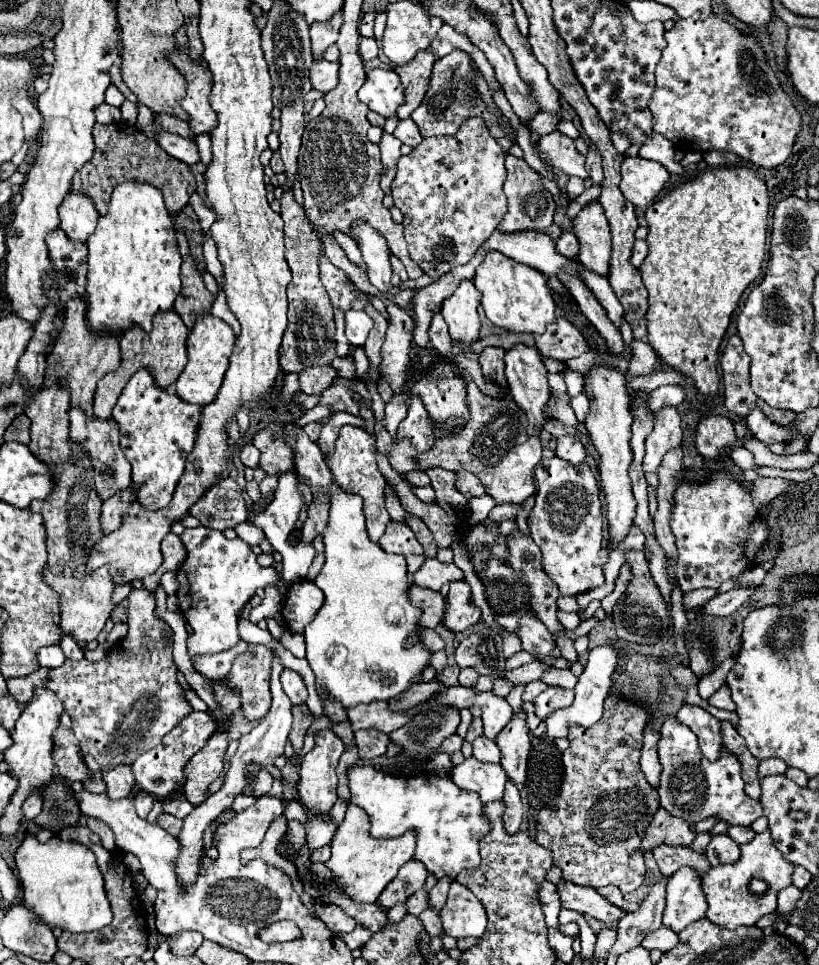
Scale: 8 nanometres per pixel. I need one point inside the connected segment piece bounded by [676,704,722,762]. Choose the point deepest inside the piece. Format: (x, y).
(705, 726)

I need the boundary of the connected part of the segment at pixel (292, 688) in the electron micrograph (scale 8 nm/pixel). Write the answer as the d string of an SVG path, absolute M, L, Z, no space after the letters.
M284 668L284 670L282 670L282 676L280 676L280 682L282 682L282 686L284 686L284 692L286 692L288 698L292 700L292 704L302 704L302 702L306 702L308 692L306 692L306 684L304 684L304 680L302 680L300 674L296 674L294 670Z

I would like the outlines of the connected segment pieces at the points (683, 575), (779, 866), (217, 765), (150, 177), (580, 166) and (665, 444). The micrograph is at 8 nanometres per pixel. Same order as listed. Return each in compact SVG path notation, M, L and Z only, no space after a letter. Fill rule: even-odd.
M729 471L714 472L704 484L682 484L676 494L670 526L678 546L678 584L684 592L718 588L724 580L754 568L754 554L764 544L768 530L758 522L750 494Z
M760 832L756 838L742 846L742 854L736 864L720 864L712 866L704 874L704 894L708 900L708 912L706 918L712 920L718 926L724 928L738 928L738 926L752 926L756 924L764 914L770 914L776 910L776 896L782 888L792 884L792 870L794 864L790 864L778 848L774 848L770 840L770 832ZM758 878L768 884L768 890L762 894L754 894L748 886L750 880Z
M216 732L210 742L192 756L192 760L186 764L186 784L184 792L188 796L188 802L194 806L204 802L204 792L210 782L214 782L222 768L224 768L224 756L228 750L228 732Z
M130 122L120 124L96 124L96 152L90 162L86 162L80 172L74 176L74 192L88 194L88 198L94 202L100 216L106 214L110 204L110 194L116 184L126 180L144 180L154 184L162 190L164 202L168 206L170 214L180 212L190 196L196 192L196 180L188 164L182 160L176 160L168 156L156 140L148 138L144 132L140 132Z
M550 132L540 140L540 152L548 158L548 164L562 170L569 176L588 178L585 157L576 149L574 140L562 132ZM552 138L552 140L550 140Z
M666 406L656 412L654 430L646 440L646 456L642 462L644 472L658 472L660 460L672 448L678 448L682 442L682 428L680 428L680 414L676 408Z

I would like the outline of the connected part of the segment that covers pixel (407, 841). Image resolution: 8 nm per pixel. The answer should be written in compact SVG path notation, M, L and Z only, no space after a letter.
M350 804L346 818L330 844L332 858L326 862L326 866L334 872L334 882L344 888L346 894L356 902L376 902L380 892L390 884L392 876L396 876L400 866L408 862L416 850L416 832L404 832L404 836L392 840L376 840L368 828L370 822L366 812Z

